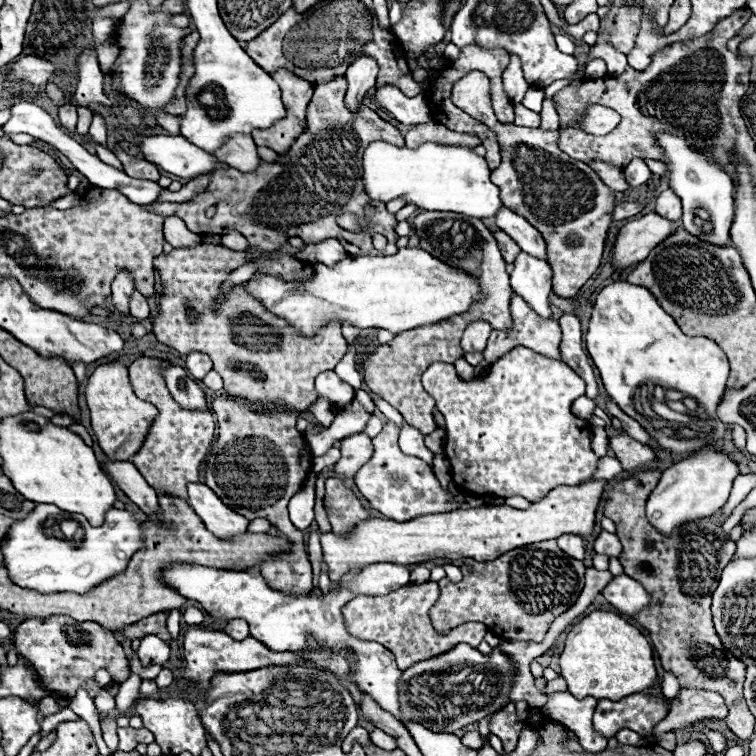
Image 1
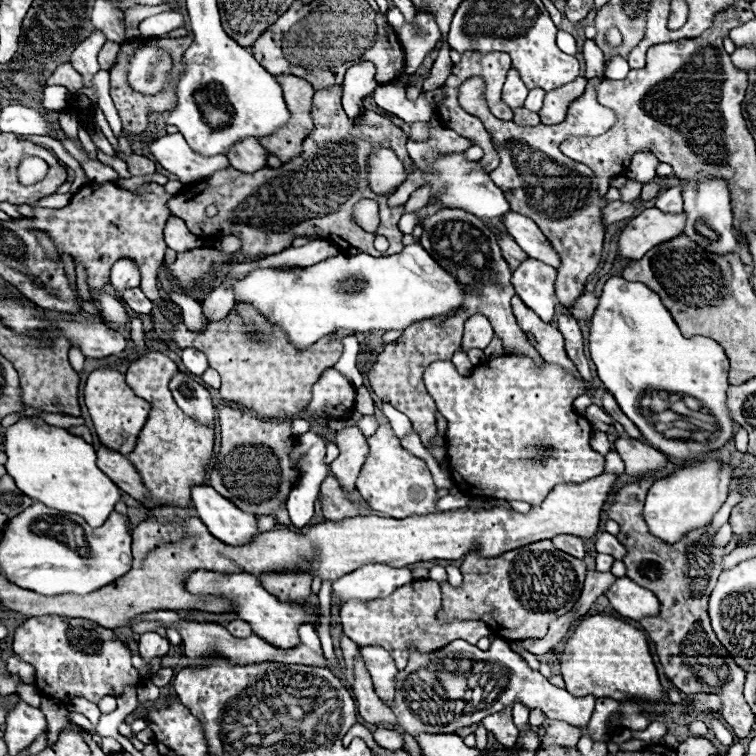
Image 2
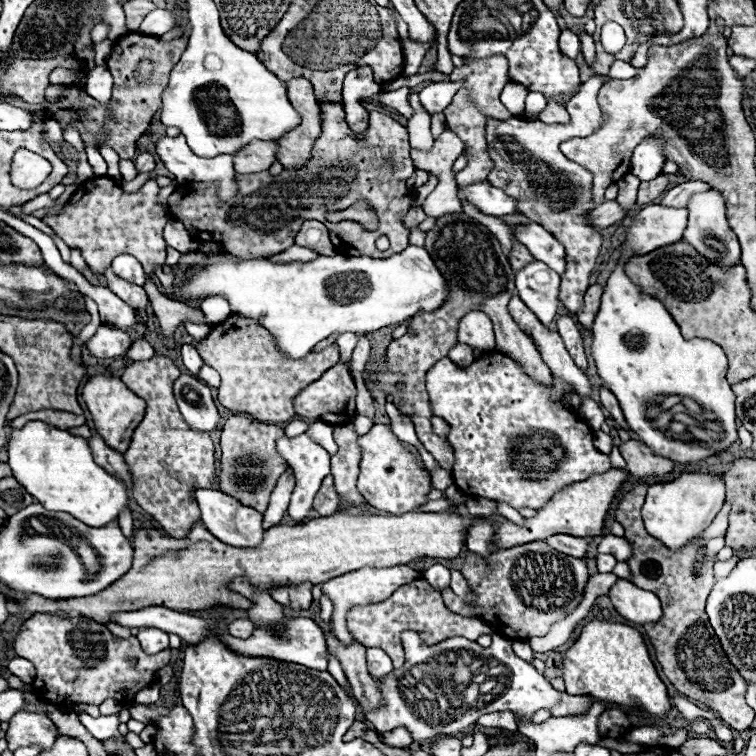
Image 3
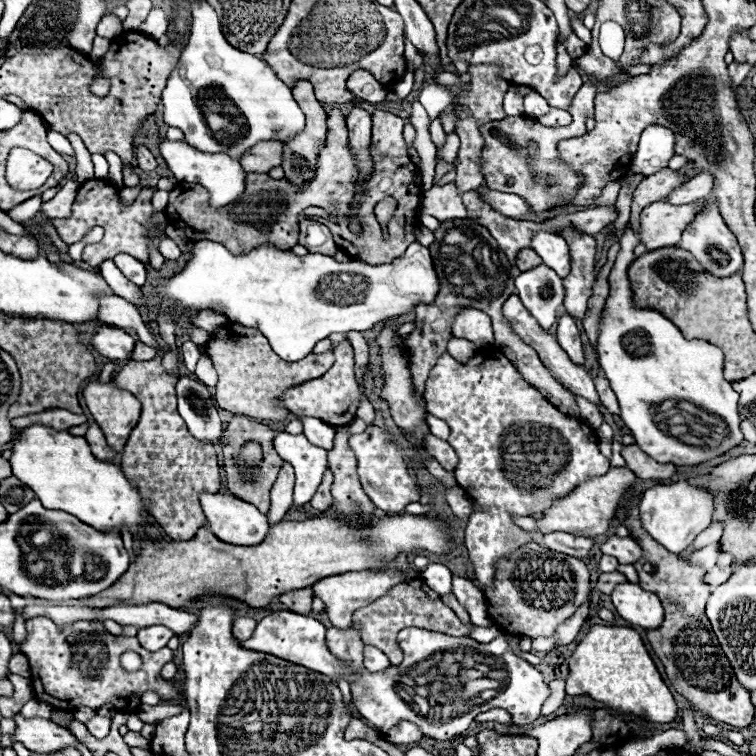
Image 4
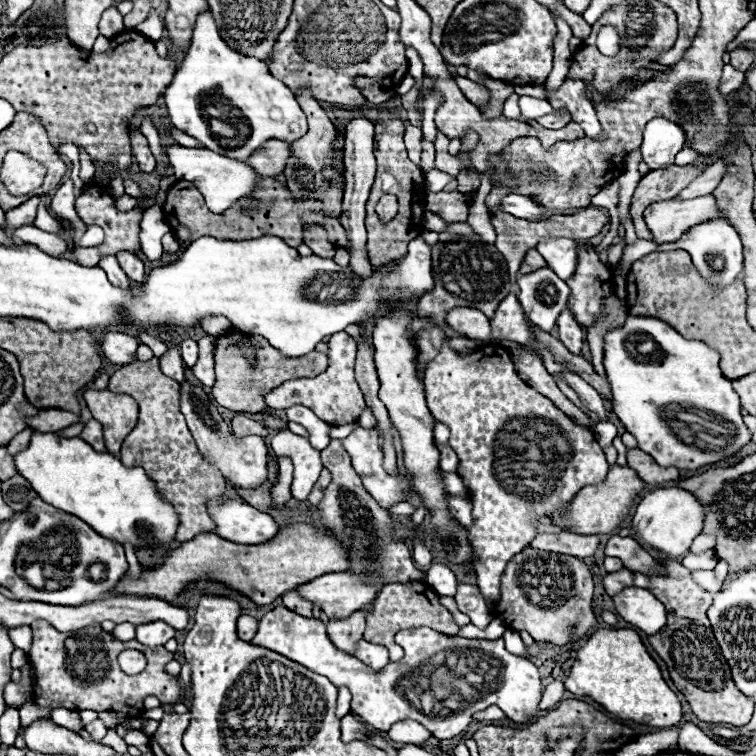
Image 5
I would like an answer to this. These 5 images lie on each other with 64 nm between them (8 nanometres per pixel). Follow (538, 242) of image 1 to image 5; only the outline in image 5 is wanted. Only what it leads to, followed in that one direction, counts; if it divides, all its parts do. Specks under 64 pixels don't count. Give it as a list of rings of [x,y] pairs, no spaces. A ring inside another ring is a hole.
[[[550,238],[538,244],[538,252],[548,262],[548,268],[554,270],[562,280],[570,280],[576,272],[580,242],[570,238]]]

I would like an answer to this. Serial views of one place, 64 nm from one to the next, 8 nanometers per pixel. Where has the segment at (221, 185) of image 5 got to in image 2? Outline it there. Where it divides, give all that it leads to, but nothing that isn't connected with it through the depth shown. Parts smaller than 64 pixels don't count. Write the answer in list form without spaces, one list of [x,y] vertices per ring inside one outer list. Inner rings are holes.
[[[170,134],[154,140],[150,144],[150,152],[162,164],[162,168],[176,174],[182,184],[200,182],[212,178],[212,174],[218,170],[230,168],[230,162],[224,154],[212,158],[196,154],[186,144],[182,134]]]

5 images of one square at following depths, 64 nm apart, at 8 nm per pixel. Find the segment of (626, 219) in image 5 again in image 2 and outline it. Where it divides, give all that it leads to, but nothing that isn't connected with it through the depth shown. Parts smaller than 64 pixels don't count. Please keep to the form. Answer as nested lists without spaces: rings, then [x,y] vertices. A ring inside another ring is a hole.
[[[612,276],[604,284],[600,304],[590,320],[588,348],[606,390],[616,398],[622,412],[636,424],[642,438],[652,448],[680,460],[696,460],[732,440],[734,422],[726,408],[726,390],[730,386],[726,376],[730,364],[724,350],[704,336],[684,338],[670,312],[660,302],[660,296],[652,294],[646,286],[628,282],[622,276]],[[644,390],[668,390],[672,394],[696,398],[715,418],[719,435],[706,442],[666,438],[640,414],[640,406],[636,406]]]

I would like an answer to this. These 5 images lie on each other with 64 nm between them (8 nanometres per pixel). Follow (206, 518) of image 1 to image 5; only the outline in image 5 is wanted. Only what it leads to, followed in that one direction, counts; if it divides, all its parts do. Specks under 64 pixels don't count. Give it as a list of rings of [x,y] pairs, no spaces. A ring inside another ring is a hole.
[[[220,500],[220,502],[210,502],[208,508],[210,508],[210,514],[216,522],[216,534],[220,538],[230,540],[230,542],[236,542],[236,544],[264,544],[280,532],[280,522],[276,518],[272,518],[266,512],[260,512],[260,510],[252,508],[246,502]]]

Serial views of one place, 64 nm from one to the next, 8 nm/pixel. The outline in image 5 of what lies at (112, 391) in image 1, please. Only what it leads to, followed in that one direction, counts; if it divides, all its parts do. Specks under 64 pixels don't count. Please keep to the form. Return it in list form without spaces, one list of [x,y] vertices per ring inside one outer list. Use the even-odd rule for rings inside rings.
[[[86,390],[84,400],[92,418],[104,426],[104,442],[110,454],[118,454],[124,438],[138,422],[138,404],[128,394],[106,390]]]

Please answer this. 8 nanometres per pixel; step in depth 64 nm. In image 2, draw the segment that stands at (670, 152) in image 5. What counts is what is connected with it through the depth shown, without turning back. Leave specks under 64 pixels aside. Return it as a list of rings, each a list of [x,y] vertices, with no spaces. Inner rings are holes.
[[[648,150],[636,152],[630,160],[626,176],[634,178],[638,182],[650,182],[656,178],[656,166],[658,164],[660,164],[660,160],[652,152],[648,152]]]

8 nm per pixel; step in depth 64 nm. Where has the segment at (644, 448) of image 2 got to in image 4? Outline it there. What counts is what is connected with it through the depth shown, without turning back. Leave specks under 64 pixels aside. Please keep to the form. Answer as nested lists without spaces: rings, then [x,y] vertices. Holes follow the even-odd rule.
[[[636,444],[624,446],[622,456],[626,460],[626,468],[630,468],[640,480],[668,480],[674,476],[674,464],[658,464],[648,454],[644,454]]]

